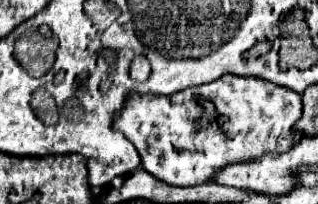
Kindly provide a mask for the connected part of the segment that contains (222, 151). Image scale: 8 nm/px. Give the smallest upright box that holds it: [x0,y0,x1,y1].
[113,74,301,186]

